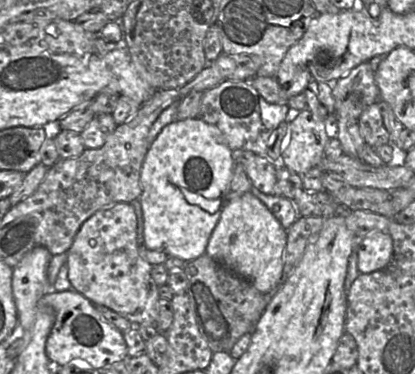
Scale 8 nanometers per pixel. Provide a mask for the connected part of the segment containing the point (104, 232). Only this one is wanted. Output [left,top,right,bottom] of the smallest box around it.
[67,203,159,328]

